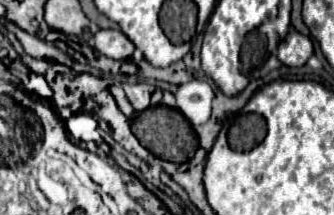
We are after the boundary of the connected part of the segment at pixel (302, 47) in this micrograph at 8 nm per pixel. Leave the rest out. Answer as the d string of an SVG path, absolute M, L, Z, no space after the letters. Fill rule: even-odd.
M295 28L289 30L289 36L277 46L277 58L285 66L303 66L313 54L313 44L307 36L299 34Z

